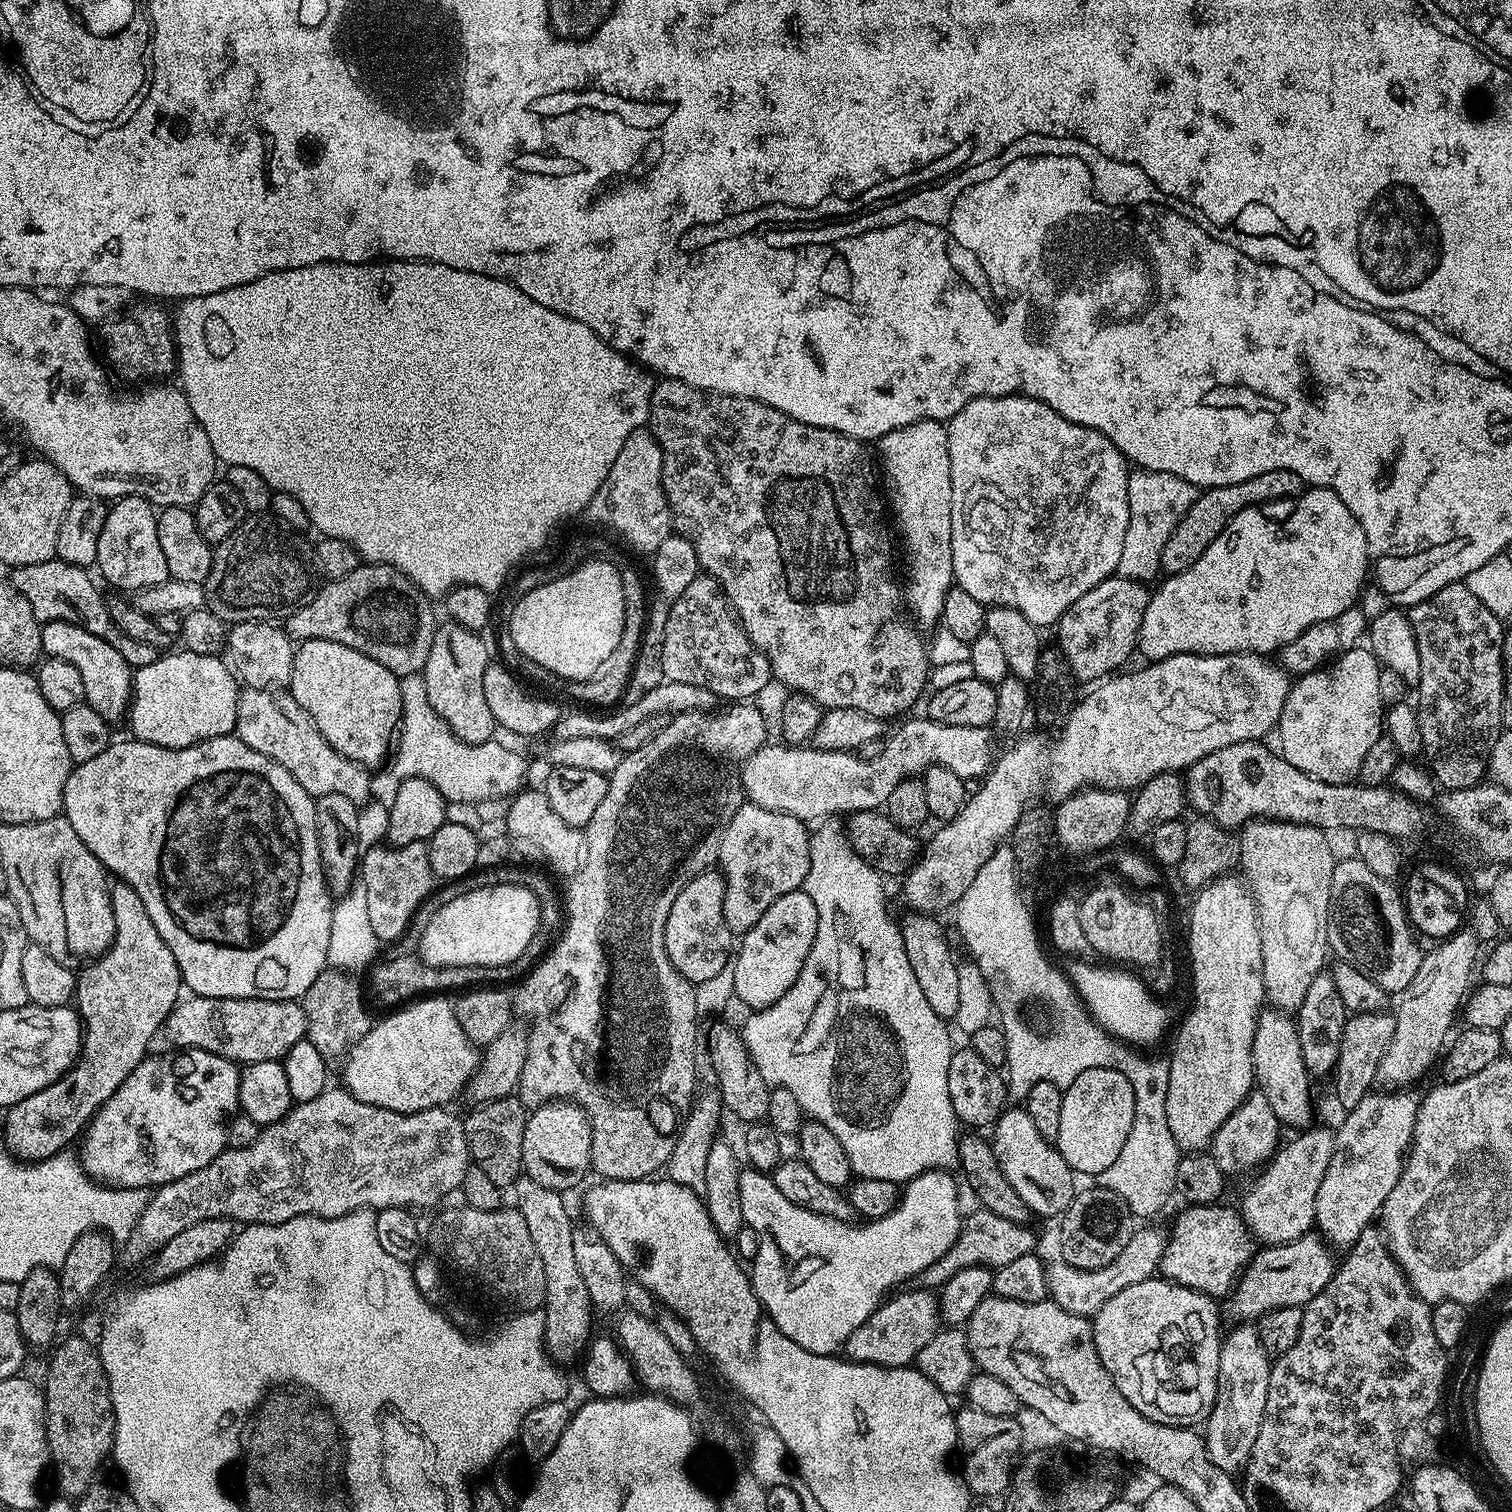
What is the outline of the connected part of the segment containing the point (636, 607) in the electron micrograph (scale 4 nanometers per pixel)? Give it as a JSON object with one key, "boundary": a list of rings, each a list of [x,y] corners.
{"boundary":[[[624,566],[620,568],[620,577],[622,578],[622,594],[624,595],[622,638],[618,642],[618,646],[614,646],[610,658],[606,658],[606,662],[602,662],[602,666],[598,666],[598,670],[594,670],[594,674],[590,674],[590,678],[573,680],[567,685],[569,694],[574,699],[584,703],[581,705],[595,706],[600,710],[619,705],[623,701],[624,691],[630,682],[630,674],[636,661],[636,651],[640,649],[640,640],[644,636],[646,627],[646,598],[644,602],[644,584],[640,581],[639,574],[634,569]]]}

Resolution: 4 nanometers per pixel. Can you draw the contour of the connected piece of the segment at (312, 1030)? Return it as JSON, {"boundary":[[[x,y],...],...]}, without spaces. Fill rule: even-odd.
{"boundary":[[[325,970],[314,978],[314,986],[306,990],[302,997],[308,1030],[306,1039],[332,1062],[335,1056],[343,1057],[359,1040],[367,1034],[370,1027],[368,1012],[364,1009],[364,996],[360,993],[360,984],[343,970]]]}

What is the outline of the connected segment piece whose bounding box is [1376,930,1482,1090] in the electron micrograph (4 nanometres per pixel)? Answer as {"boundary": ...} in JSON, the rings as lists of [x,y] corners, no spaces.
{"boundary":[[[1459,930],[1448,939],[1441,939],[1435,946],[1437,948],[1432,948],[1429,952],[1427,949],[1421,955],[1414,982],[1410,982],[1410,986],[1399,993],[1400,1005],[1394,1009],[1394,1038],[1390,1038],[1390,1046],[1386,1046],[1382,1062],[1378,1062],[1376,1075],[1376,1084],[1385,1089],[1407,1089],[1436,1059],[1436,1063],[1441,1059],[1445,1051],[1444,1039],[1447,1038],[1452,1023],[1458,1020],[1458,1013],[1469,995],[1468,983],[1476,968],[1476,955],[1482,948],[1481,941],[1477,940],[1471,930]]]}

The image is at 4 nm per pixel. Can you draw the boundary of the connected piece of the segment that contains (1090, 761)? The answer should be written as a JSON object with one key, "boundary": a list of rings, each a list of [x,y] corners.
{"boundary":[[[1235,652],[1234,654],[1222,654],[1221,656],[1199,656],[1198,654],[1178,654],[1171,656],[1165,660],[1145,663],[1145,668],[1140,668],[1137,672],[1132,672],[1129,676],[1120,676],[1124,674],[1116,674],[1111,678],[1105,679],[1103,682],[1097,683],[1096,688],[1084,701],[1077,703],[1073,707],[1066,723],[1057,731],[1057,736],[1047,736],[1049,734],[1044,730],[1036,730],[1038,732],[1029,731],[1027,734],[1021,735],[1020,740],[1013,746],[1012,750],[983,777],[981,786],[977,792],[973,791],[968,799],[964,801],[962,810],[958,810],[958,818],[943,821],[939,825],[940,828],[928,840],[928,845],[923,845],[922,851],[916,857],[916,863],[908,869],[903,877],[904,896],[908,899],[908,904],[913,913],[916,914],[940,914],[943,908],[951,909],[962,898],[962,894],[966,894],[966,886],[970,886],[970,882],[974,882],[974,874],[978,874],[978,870],[982,870],[982,866],[986,862],[986,858],[990,858],[990,854],[1002,842],[1007,841],[1009,837],[1015,833],[1016,823],[1020,820],[1020,815],[1024,809],[1033,803],[1037,798],[1036,795],[1041,792],[1044,796],[1049,796],[1049,801],[1059,802],[1066,797],[1071,796],[1074,792],[1082,792],[1086,788],[1109,788],[1111,792],[1124,792],[1131,790],[1139,790],[1143,784],[1156,779],[1158,774],[1163,772],[1179,773],[1181,770],[1187,770],[1192,767],[1194,762],[1198,762],[1202,758],[1206,758],[1206,754],[1214,754],[1214,750],[1222,750],[1231,744],[1238,742],[1246,742],[1247,740],[1263,741],[1264,735],[1268,731],[1275,729],[1280,723],[1280,715],[1282,714],[1282,706],[1288,697],[1290,687],[1289,673],[1280,667],[1279,663],[1270,661],[1263,655],[1254,652]]]}

